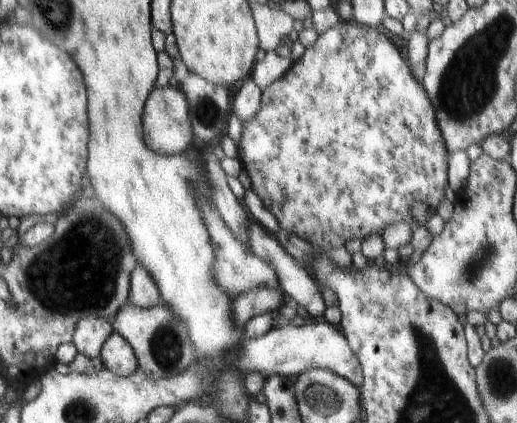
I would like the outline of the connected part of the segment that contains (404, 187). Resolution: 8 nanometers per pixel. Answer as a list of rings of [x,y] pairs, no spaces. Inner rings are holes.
[[[350,21],[346,24],[344,22],[339,22],[336,25],[336,28],[332,28],[332,30],[327,30],[324,34],[321,34],[318,37],[318,40],[314,42],[312,46],[309,46],[306,50],[302,58],[297,61],[293,61],[292,66],[286,71],[284,76],[281,76],[278,80],[275,80],[270,86],[267,86],[261,94],[261,107],[258,109],[258,112],[254,114],[254,116],[246,122],[242,123],[242,136],[240,136],[240,145],[238,149],[238,158],[242,163],[242,168],[244,169],[245,176],[243,179],[250,185],[254,192],[257,194],[257,197],[260,200],[266,200],[268,206],[270,207],[269,213],[273,216],[274,219],[277,220],[277,223],[282,229],[286,229],[291,233],[294,233],[296,236],[299,236],[301,239],[304,239],[306,242],[309,242],[312,246],[319,247],[324,253],[328,250],[332,250],[332,248],[340,248],[340,246],[345,246],[346,242],[352,239],[364,240],[369,234],[372,233],[380,233],[382,234],[382,230],[386,228],[387,225],[400,222],[401,220],[406,220],[415,226],[417,223],[411,214],[409,208],[416,201],[424,201],[429,206],[429,213],[436,213],[437,204],[440,201],[444,200],[444,188],[448,186],[447,181],[447,167],[448,167],[448,154],[445,146],[443,145],[440,131],[437,127],[437,120],[435,119],[435,111],[433,110],[433,106],[427,97],[427,94],[424,92],[421,84],[419,85],[414,77],[410,74],[410,68],[407,67],[406,61],[402,58],[402,54],[398,51],[398,48],[394,45],[392,41],[390,41],[382,32],[377,32],[375,28],[365,27],[364,25],[360,25],[358,23],[354,23]]]

